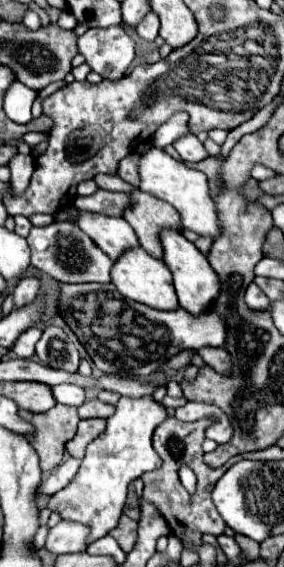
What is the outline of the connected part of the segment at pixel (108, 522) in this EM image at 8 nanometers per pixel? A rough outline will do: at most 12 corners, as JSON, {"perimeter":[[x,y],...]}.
{"perimeter":[[122,396],[48,508],[88,524],[118,524],[128,484],[162,464],[152,432],[166,408]]}

